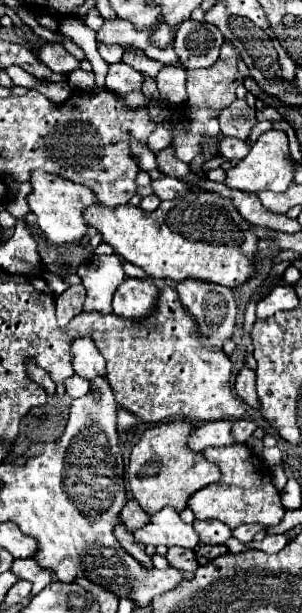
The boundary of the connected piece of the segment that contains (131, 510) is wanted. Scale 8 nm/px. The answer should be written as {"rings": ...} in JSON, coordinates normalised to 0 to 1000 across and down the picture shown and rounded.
{"rings":[[[427,814],[407,837],[401,837],[401,850],[414,850],[414,863],[427,869],[447,869],[454,863],[467,863],[474,856],[493,853],[493,840],[467,830],[467,824],[454,817]]]}

